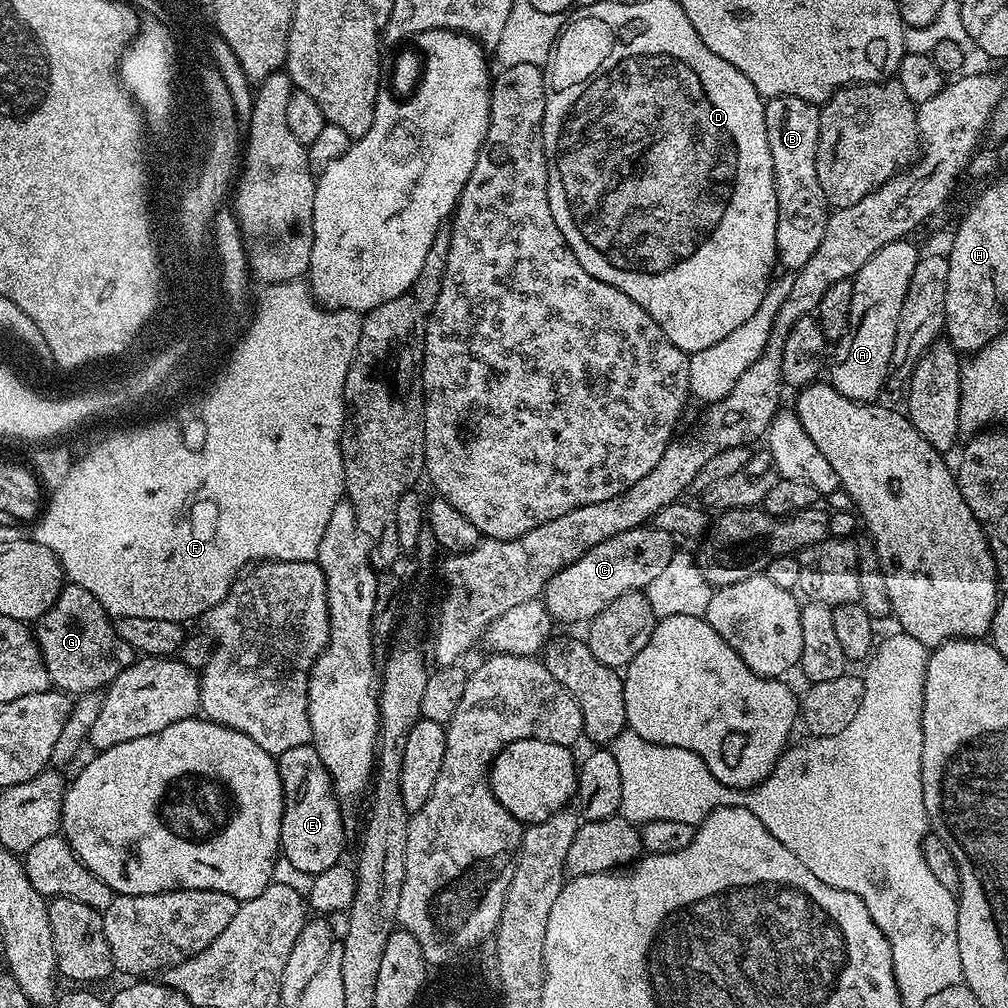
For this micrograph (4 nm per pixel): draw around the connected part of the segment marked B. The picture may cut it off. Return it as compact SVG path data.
M773 96L765 103L764 117L770 158L774 158L774 182L778 194L776 258L781 269L798 270L806 266L814 250L818 250L818 242L822 242L830 215L822 186L818 186L816 169L820 108L802 98Z

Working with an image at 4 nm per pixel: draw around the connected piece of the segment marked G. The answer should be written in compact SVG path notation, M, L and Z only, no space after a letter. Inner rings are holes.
M71 582L65 583L61 588L50 610L46 610L46 614L34 621L34 635L46 662L46 670L52 679L52 688L69 694L100 692L107 689L108 685L118 678L118 674L122 674L122 670L132 665L134 659L131 646L116 633L113 617L100 605L98 598L90 594L90 590Z

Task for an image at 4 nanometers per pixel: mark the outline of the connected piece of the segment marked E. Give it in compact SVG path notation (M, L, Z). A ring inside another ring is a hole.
M311 744L294 746L278 757L280 765L280 781L284 791L284 813L280 827L280 852L288 859L288 864L296 872L305 872L308 878L330 870L330 866L341 863L344 852L344 816L340 813L341 801L337 800L332 790L332 779L318 758L316 749Z

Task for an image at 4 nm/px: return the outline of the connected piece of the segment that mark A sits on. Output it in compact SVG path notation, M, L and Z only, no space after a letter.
M911 239L895 240L878 254L874 254L858 270L852 280L854 299L850 301L850 322L846 334L835 341L830 359L826 364L827 383L851 400L863 404L875 401L888 380L892 368L894 334L898 330L898 314L902 314L902 302L910 286L910 277L914 275L914 266L918 266L921 253L911 244Z

